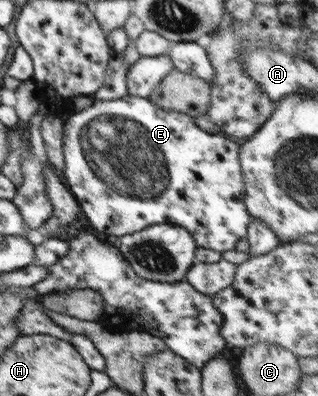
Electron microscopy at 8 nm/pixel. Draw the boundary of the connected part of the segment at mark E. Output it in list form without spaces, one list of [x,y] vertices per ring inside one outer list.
[[[135,95],[123,96],[115,100],[94,100],[93,104],[87,108],[76,111],[63,124],[63,153],[65,160],[65,171],[62,179],[67,185],[68,190],[75,196],[79,203],[81,212],[87,217],[89,224],[97,228],[99,232],[113,234],[113,236],[123,236],[133,234],[134,232],[147,229],[152,225],[166,223],[167,225],[181,226],[187,230],[193,238],[195,244],[201,248],[211,248],[217,252],[223,253],[227,250],[233,250],[241,239],[245,239],[248,233],[248,227],[251,216],[247,213],[245,206],[244,179],[239,161],[240,142],[229,138],[224,134],[209,134],[201,130],[194,122],[194,118],[187,116],[175,110],[163,110],[157,104],[153,104],[148,98]]]

